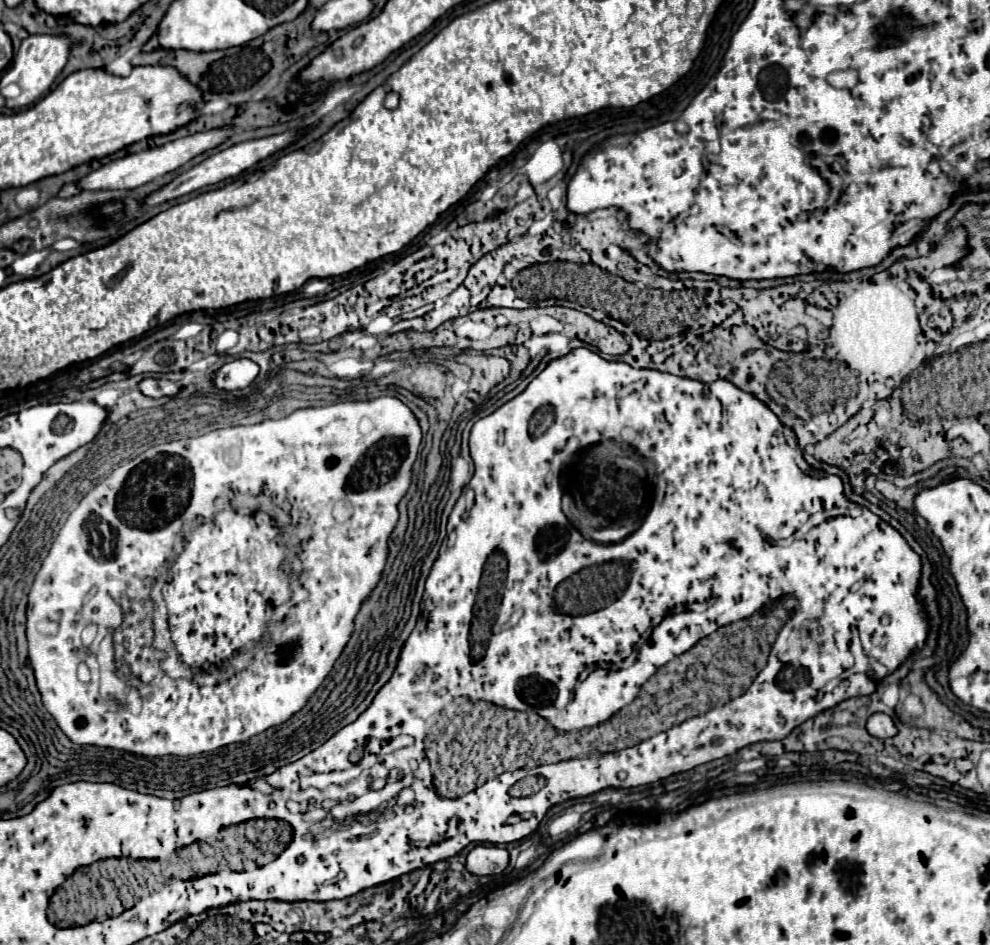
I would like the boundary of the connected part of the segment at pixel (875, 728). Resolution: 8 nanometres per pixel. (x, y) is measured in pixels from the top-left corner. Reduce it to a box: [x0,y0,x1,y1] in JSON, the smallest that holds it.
[867,713,897,739]

